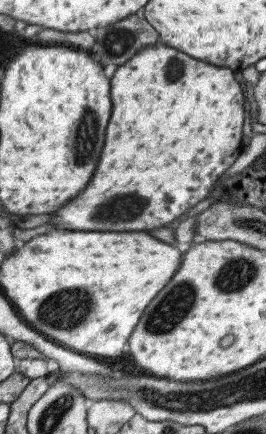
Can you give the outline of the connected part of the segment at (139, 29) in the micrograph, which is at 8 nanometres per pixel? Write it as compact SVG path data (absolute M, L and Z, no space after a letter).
M129 16L117 24L97 30L95 34L96 41L101 44L99 56L104 67L107 64L125 64L129 58L137 54L137 50L141 50L147 44L153 44L159 38L155 28L139 16Z

